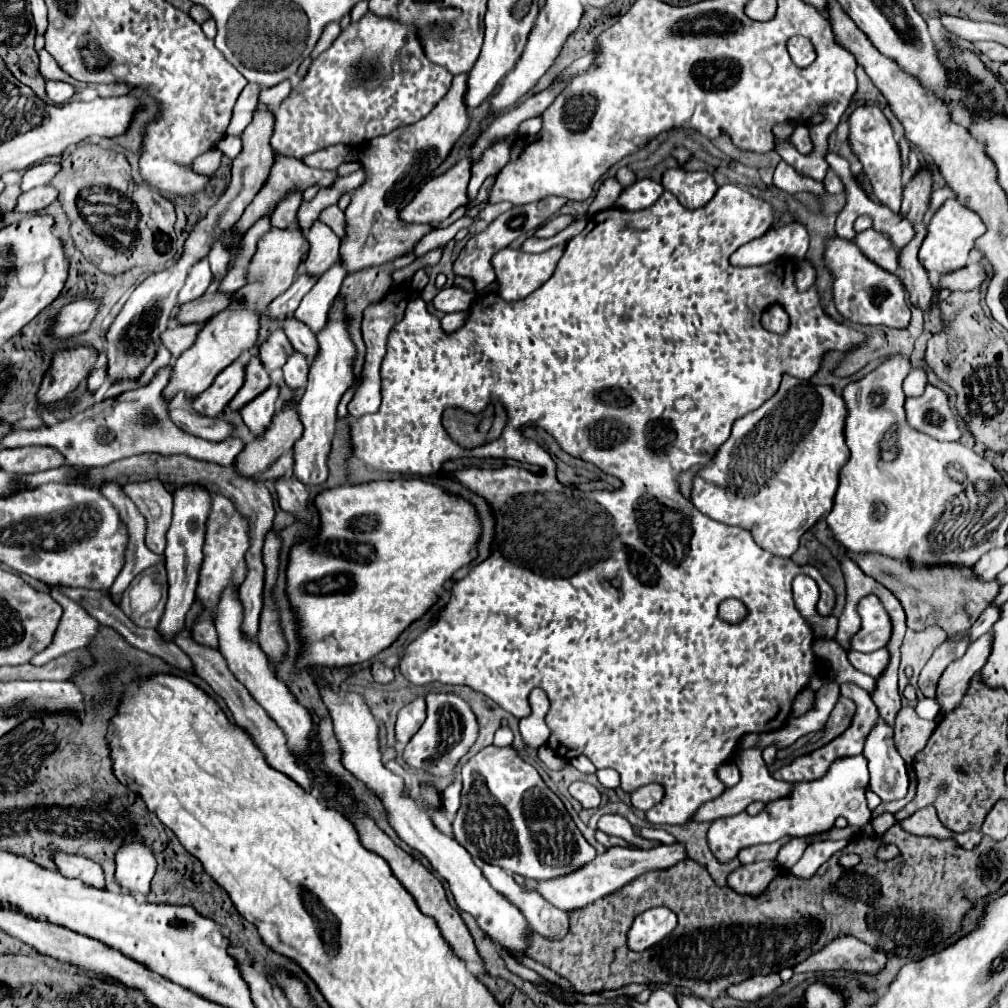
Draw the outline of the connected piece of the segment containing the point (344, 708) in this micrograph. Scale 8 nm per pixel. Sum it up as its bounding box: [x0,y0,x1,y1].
[320,681,528,959]

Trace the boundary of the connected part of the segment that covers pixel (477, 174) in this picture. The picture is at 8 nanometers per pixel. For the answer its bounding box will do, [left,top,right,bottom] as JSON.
[468,137,514,203]

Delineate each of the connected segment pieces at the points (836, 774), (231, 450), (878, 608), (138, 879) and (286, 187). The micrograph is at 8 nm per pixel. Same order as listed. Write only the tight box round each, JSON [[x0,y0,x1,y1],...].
[[708,755,872,869],[2,365,242,467],[850,595,890,653],[116,843,156,895],[234,155,336,233]]

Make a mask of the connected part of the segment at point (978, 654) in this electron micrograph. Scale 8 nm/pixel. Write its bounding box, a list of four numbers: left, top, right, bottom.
[934,633,992,717]

